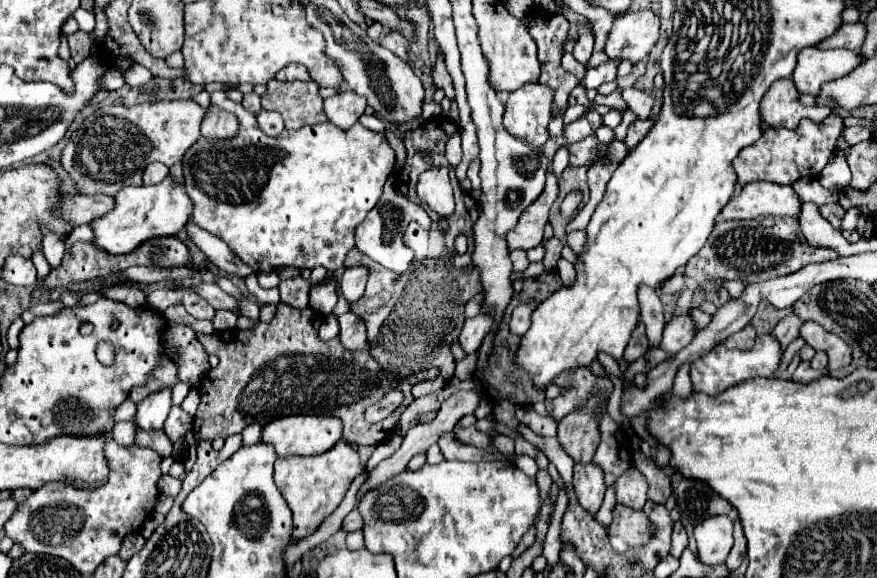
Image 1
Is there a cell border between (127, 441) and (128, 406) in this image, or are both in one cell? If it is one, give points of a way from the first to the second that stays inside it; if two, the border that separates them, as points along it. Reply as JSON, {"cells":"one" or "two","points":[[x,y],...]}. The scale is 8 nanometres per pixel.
{"cells":"two","points":[[114,422],[134,422]]}

